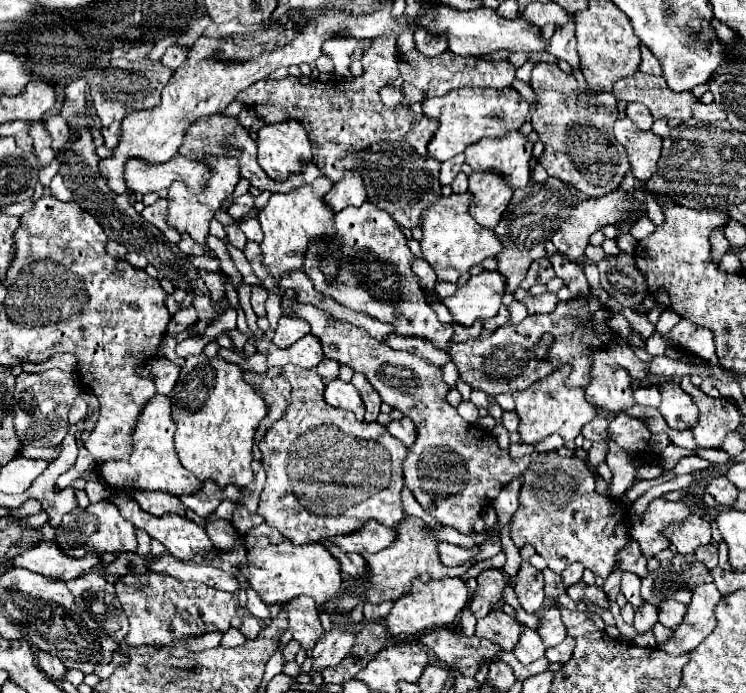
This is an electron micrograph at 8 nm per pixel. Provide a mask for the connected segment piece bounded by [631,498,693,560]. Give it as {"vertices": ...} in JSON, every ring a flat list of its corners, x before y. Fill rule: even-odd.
{"vertices":[[665,498,653,500,647,510,641,514,641,522,631,528,631,536,639,542,643,556,649,560,661,550,669,548,667,538,661,534,671,522,681,522,691,516,691,508,685,500,669,502]]}

